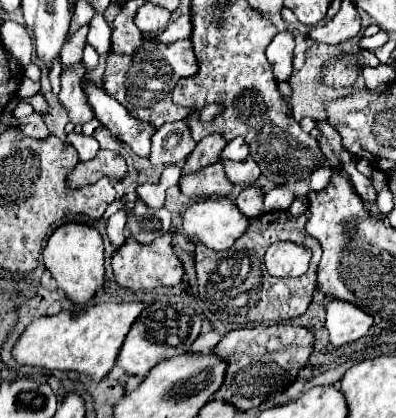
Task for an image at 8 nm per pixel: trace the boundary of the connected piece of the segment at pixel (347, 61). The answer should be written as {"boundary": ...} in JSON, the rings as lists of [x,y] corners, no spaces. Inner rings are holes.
{"boundary":[[[360,50],[358,54],[334,56],[322,68],[322,82],[330,88],[350,88],[364,66],[378,66],[378,64],[380,64],[378,58],[370,50]]]}

